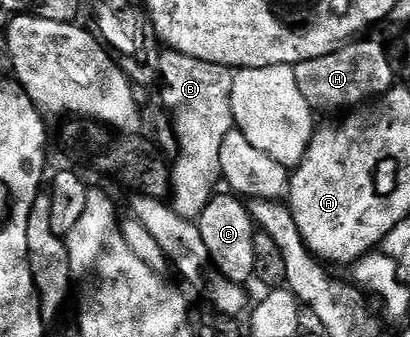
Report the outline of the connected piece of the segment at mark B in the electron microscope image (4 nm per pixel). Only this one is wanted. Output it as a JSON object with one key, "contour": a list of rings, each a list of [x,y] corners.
{"contour":[[[164,50],[159,57],[159,77],[163,87],[163,103],[166,114],[175,131],[175,146],[179,160],[171,167],[171,197],[169,205],[182,219],[198,220],[199,214],[209,205],[209,201],[217,194],[218,183],[221,183],[221,145],[223,139],[235,127],[233,117],[233,77],[235,71],[225,65],[213,65],[209,61],[197,61],[197,57],[189,57],[180,51]]]}

